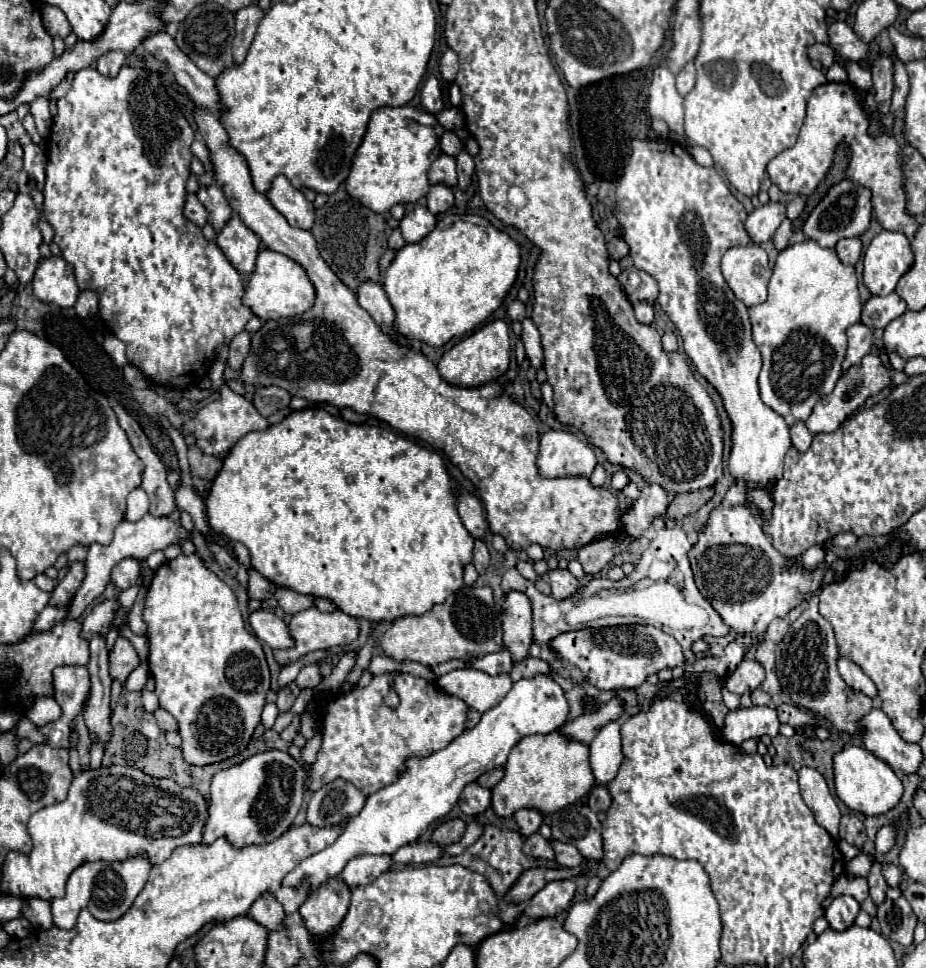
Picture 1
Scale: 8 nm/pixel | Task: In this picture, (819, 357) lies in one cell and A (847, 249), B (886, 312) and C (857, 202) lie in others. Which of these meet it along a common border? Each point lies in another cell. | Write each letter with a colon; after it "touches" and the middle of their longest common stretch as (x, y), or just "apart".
A: touches (841, 260)
B: touches (861, 313)
C: touches (819, 244)

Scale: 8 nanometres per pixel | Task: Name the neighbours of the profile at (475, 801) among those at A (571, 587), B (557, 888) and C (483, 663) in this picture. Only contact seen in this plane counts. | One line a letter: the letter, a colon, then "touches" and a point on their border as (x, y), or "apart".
A: apart
B: apart
C: apart

